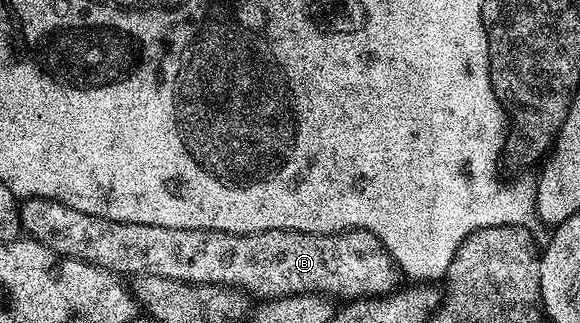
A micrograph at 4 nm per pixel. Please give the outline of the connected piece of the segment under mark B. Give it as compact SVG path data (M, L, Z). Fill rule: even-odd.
M25 198L19 203L20 229L27 237L32 238L38 244L50 248L55 254L61 254L64 258L77 258L83 262L89 262L95 266L101 266L107 270L113 270L121 276L143 276L153 274L179 282L209 282L215 286L235 286L257 299L285 298L287 294L323 294L333 296L335 299L351 300L357 298L370 298L376 295L389 294L397 289L398 271L395 262L384 250L384 245L365 230L345 230L342 234L311 234L310 232L294 232L293 230L267 230L266 232L254 232L253 234L231 234L230 232L218 232L217 230L187 230L186 228L162 228L150 224L134 224L133 222L119 222L102 216L94 216L86 212L78 212L78 208L70 208L61 202L52 202L49 198Z

